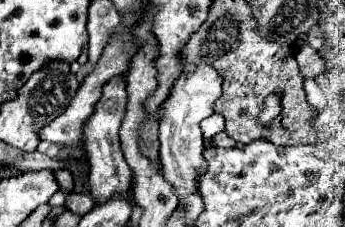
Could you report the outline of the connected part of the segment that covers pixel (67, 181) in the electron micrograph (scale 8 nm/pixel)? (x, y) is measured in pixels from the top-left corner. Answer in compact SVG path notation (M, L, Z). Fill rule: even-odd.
M66 169L58 170L55 172L56 180L60 187L59 190L71 193L74 188L74 178L73 175Z

